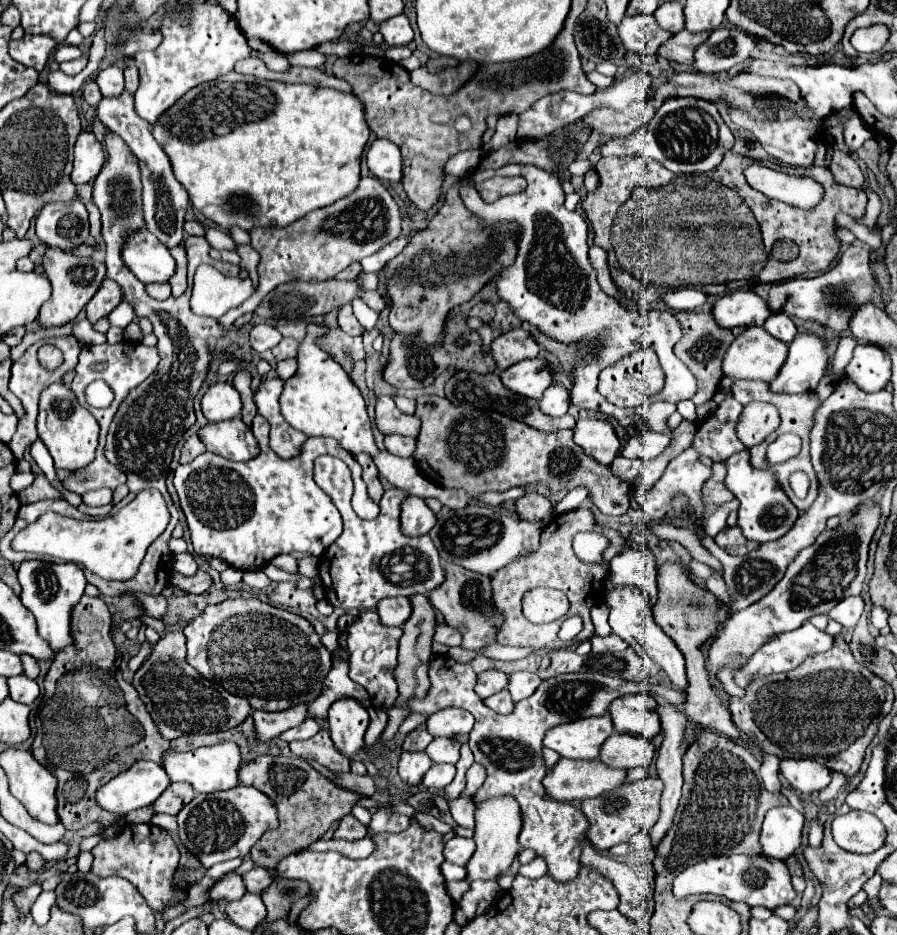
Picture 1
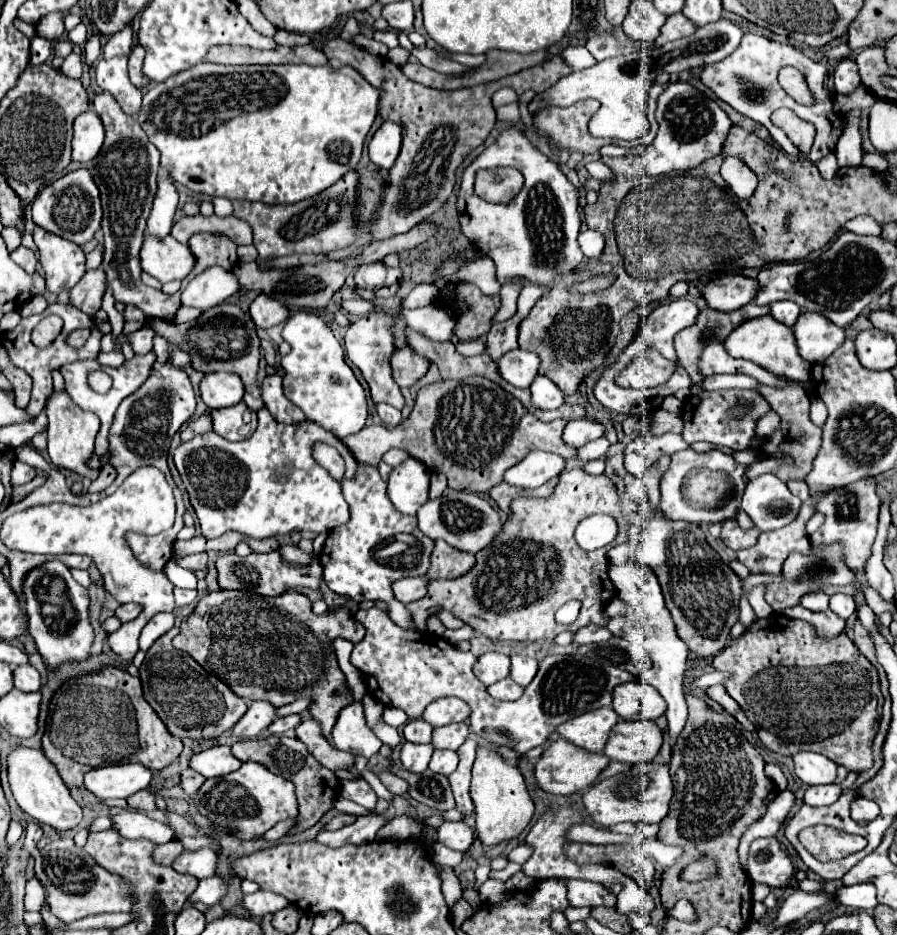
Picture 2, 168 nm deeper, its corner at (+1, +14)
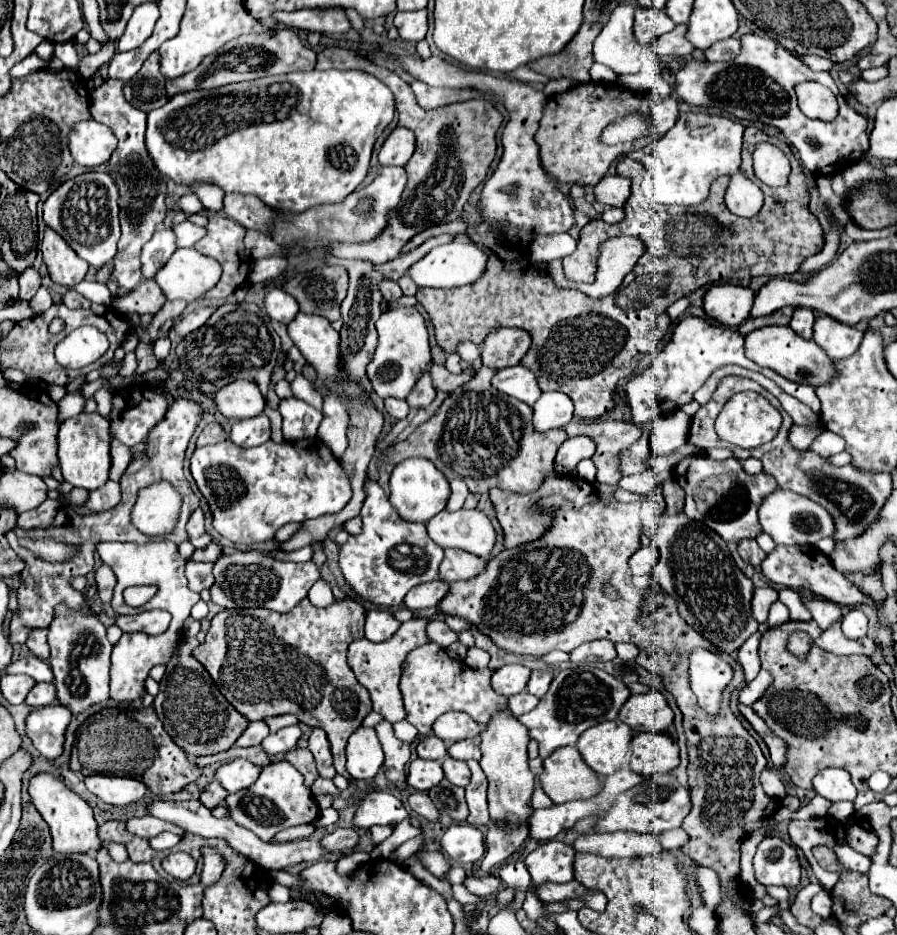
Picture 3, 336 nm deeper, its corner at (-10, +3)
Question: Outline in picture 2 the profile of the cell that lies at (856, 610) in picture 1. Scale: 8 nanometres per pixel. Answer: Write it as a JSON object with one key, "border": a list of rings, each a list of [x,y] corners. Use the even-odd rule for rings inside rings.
{"border":[[[834,594],[830,598],[830,610],[838,614],[842,620],[848,620],[856,612],[856,600],[848,594]]]}

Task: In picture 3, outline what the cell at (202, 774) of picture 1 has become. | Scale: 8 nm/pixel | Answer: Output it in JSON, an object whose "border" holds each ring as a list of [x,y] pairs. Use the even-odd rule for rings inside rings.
{"border":[[[233,759],[229,763],[223,763],[217,769],[215,779],[221,783],[221,787],[225,791],[237,793],[237,791],[253,785],[257,781],[259,773],[261,773],[261,767],[249,763],[247,759]]]}

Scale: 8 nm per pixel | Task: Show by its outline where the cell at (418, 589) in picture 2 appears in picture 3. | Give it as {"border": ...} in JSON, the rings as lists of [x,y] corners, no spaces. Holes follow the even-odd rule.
{"border":[[[429,581],[423,585],[413,587],[407,595],[405,595],[405,605],[415,611],[415,609],[429,609],[435,607],[447,593],[449,585],[445,581]]]}

